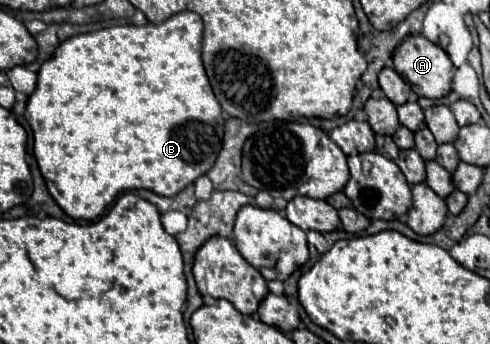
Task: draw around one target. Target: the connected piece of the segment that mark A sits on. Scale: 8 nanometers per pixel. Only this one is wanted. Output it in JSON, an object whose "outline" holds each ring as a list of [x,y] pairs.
{"outline":[[[417,34],[417,36],[409,36],[393,54],[393,66],[397,70],[397,74],[401,74],[413,88],[413,92],[417,96],[425,96],[431,100],[439,100],[443,96],[447,96],[451,92],[451,84],[453,84],[453,74],[455,74],[455,66],[449,60],[447,52],[429,42],[425,36]]]}

